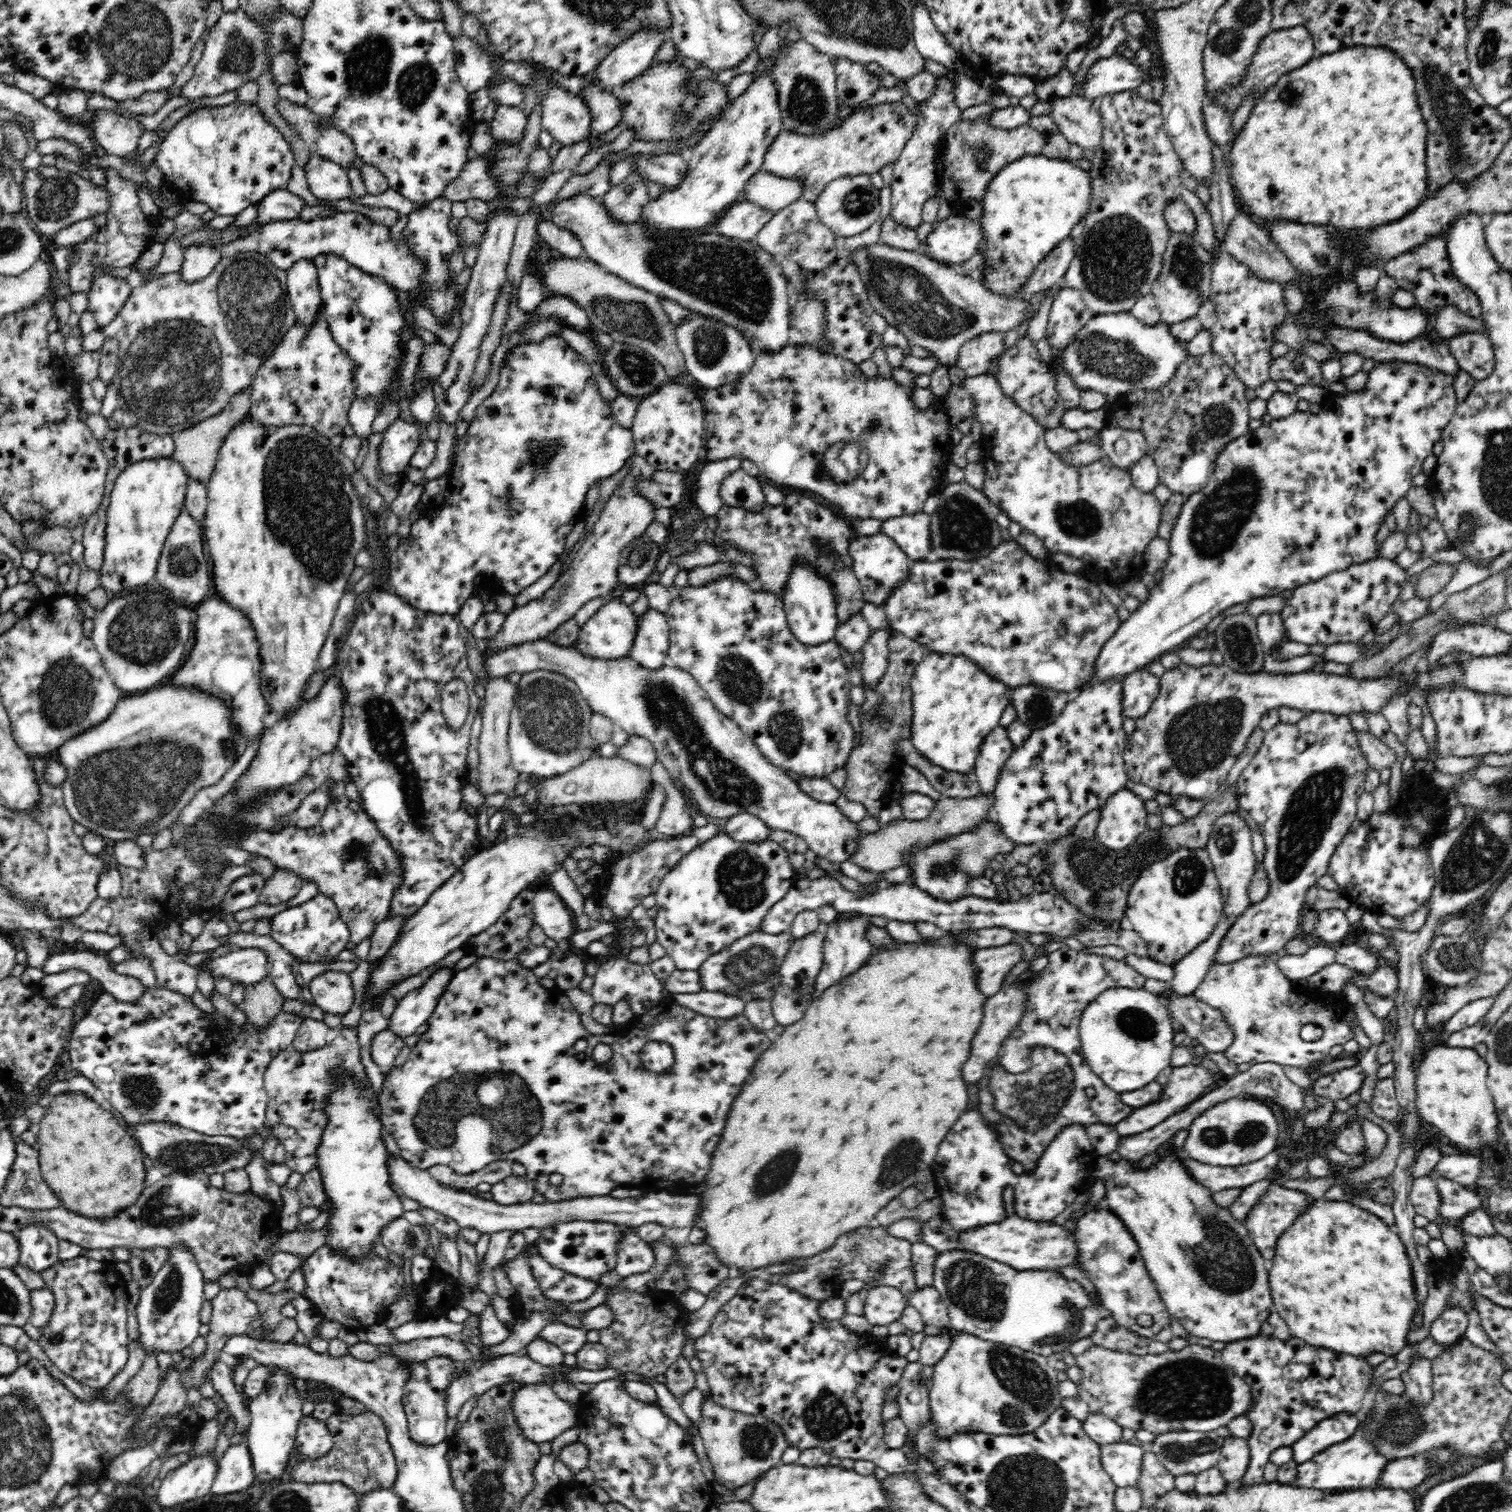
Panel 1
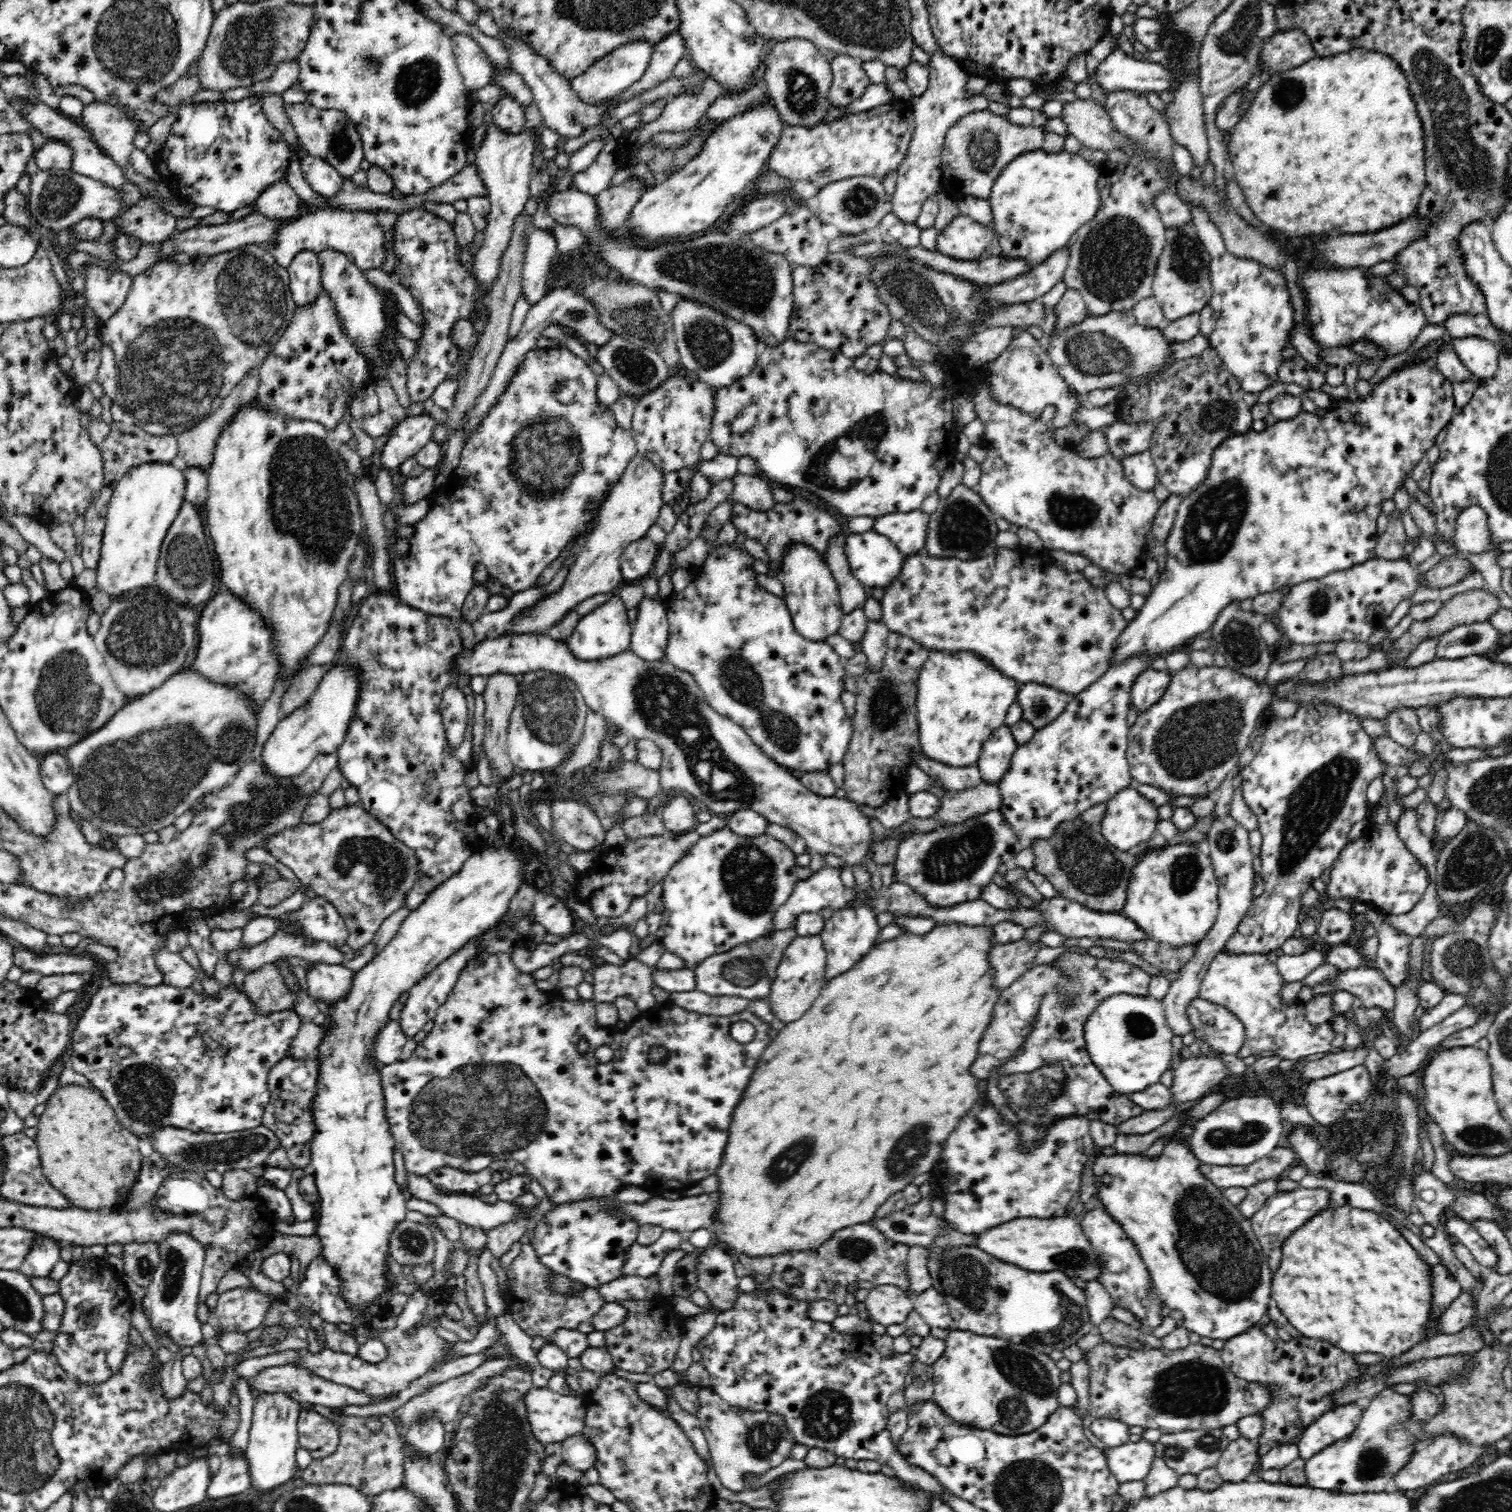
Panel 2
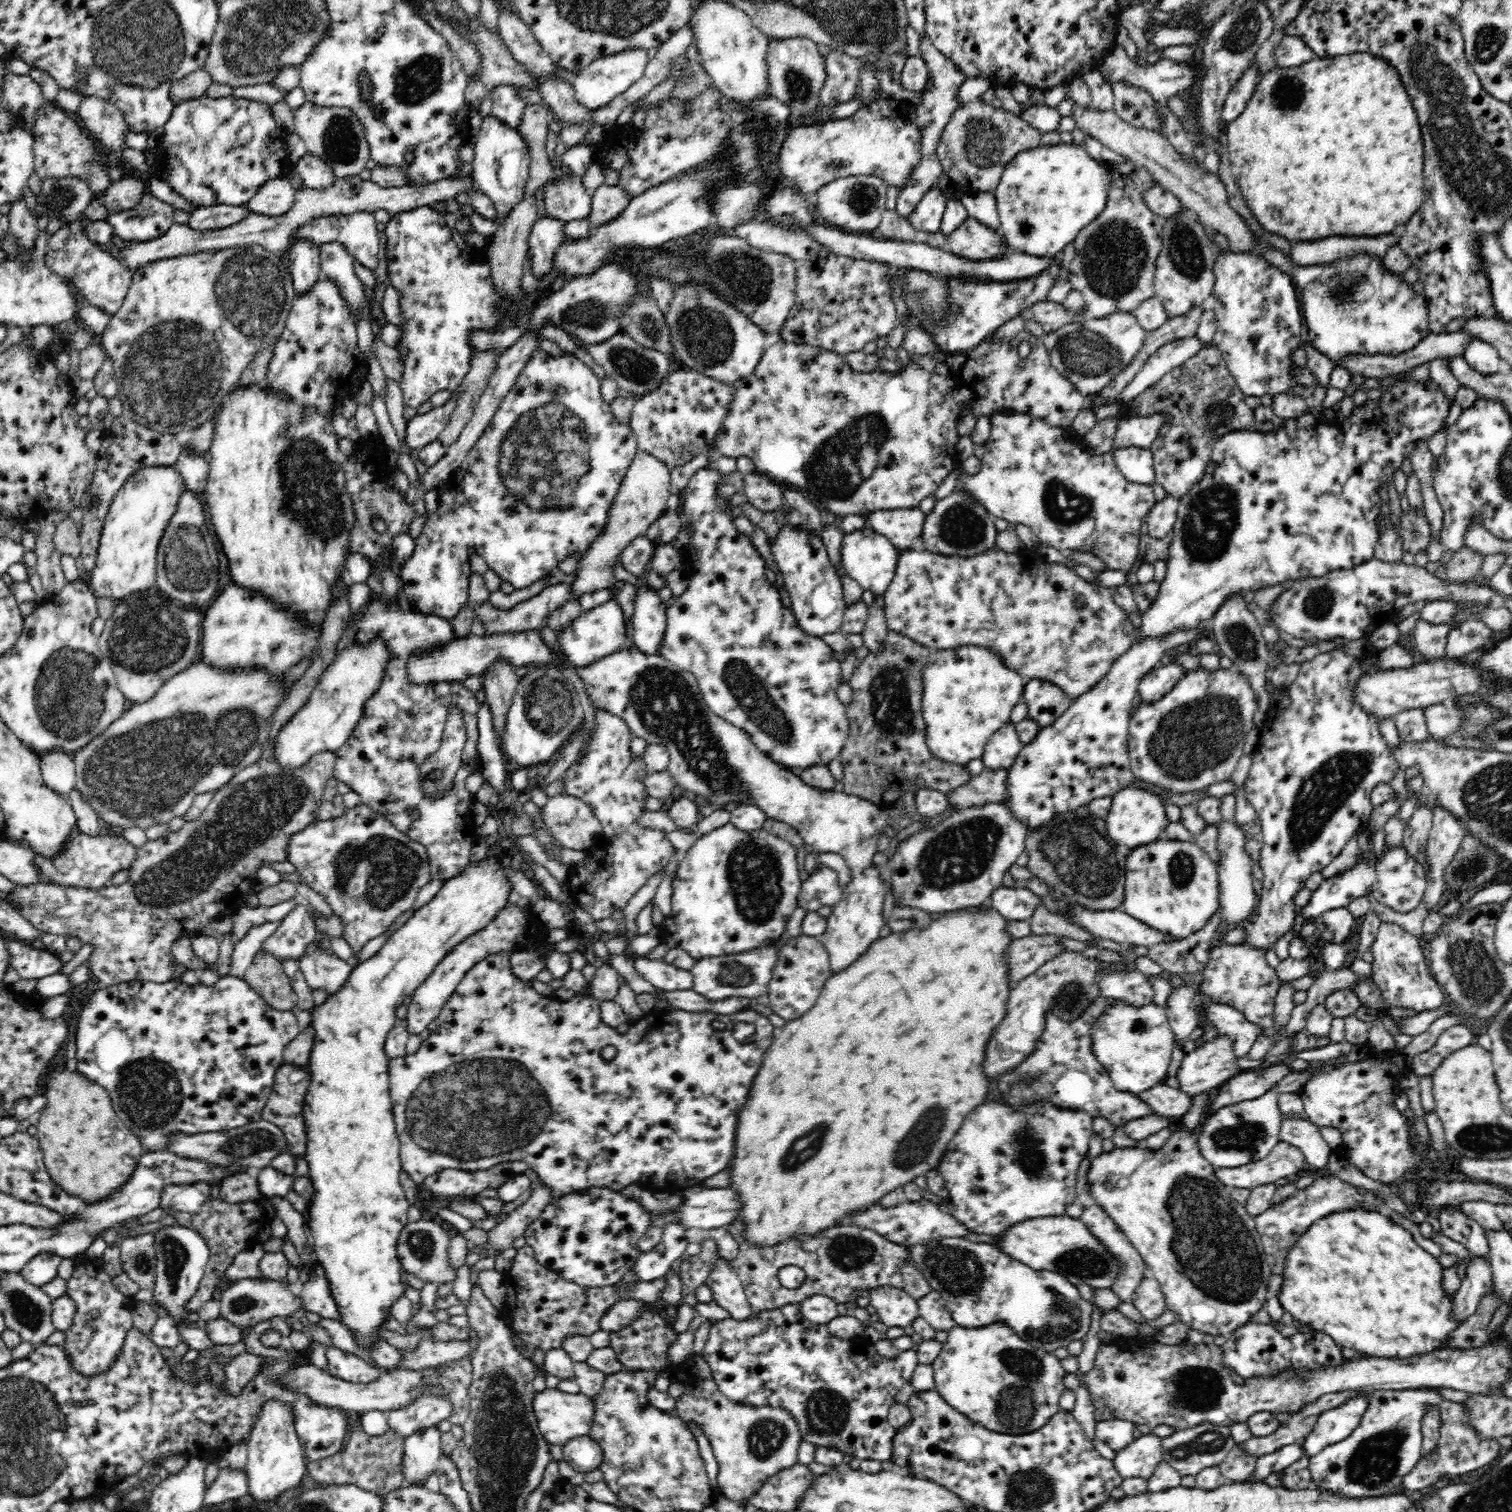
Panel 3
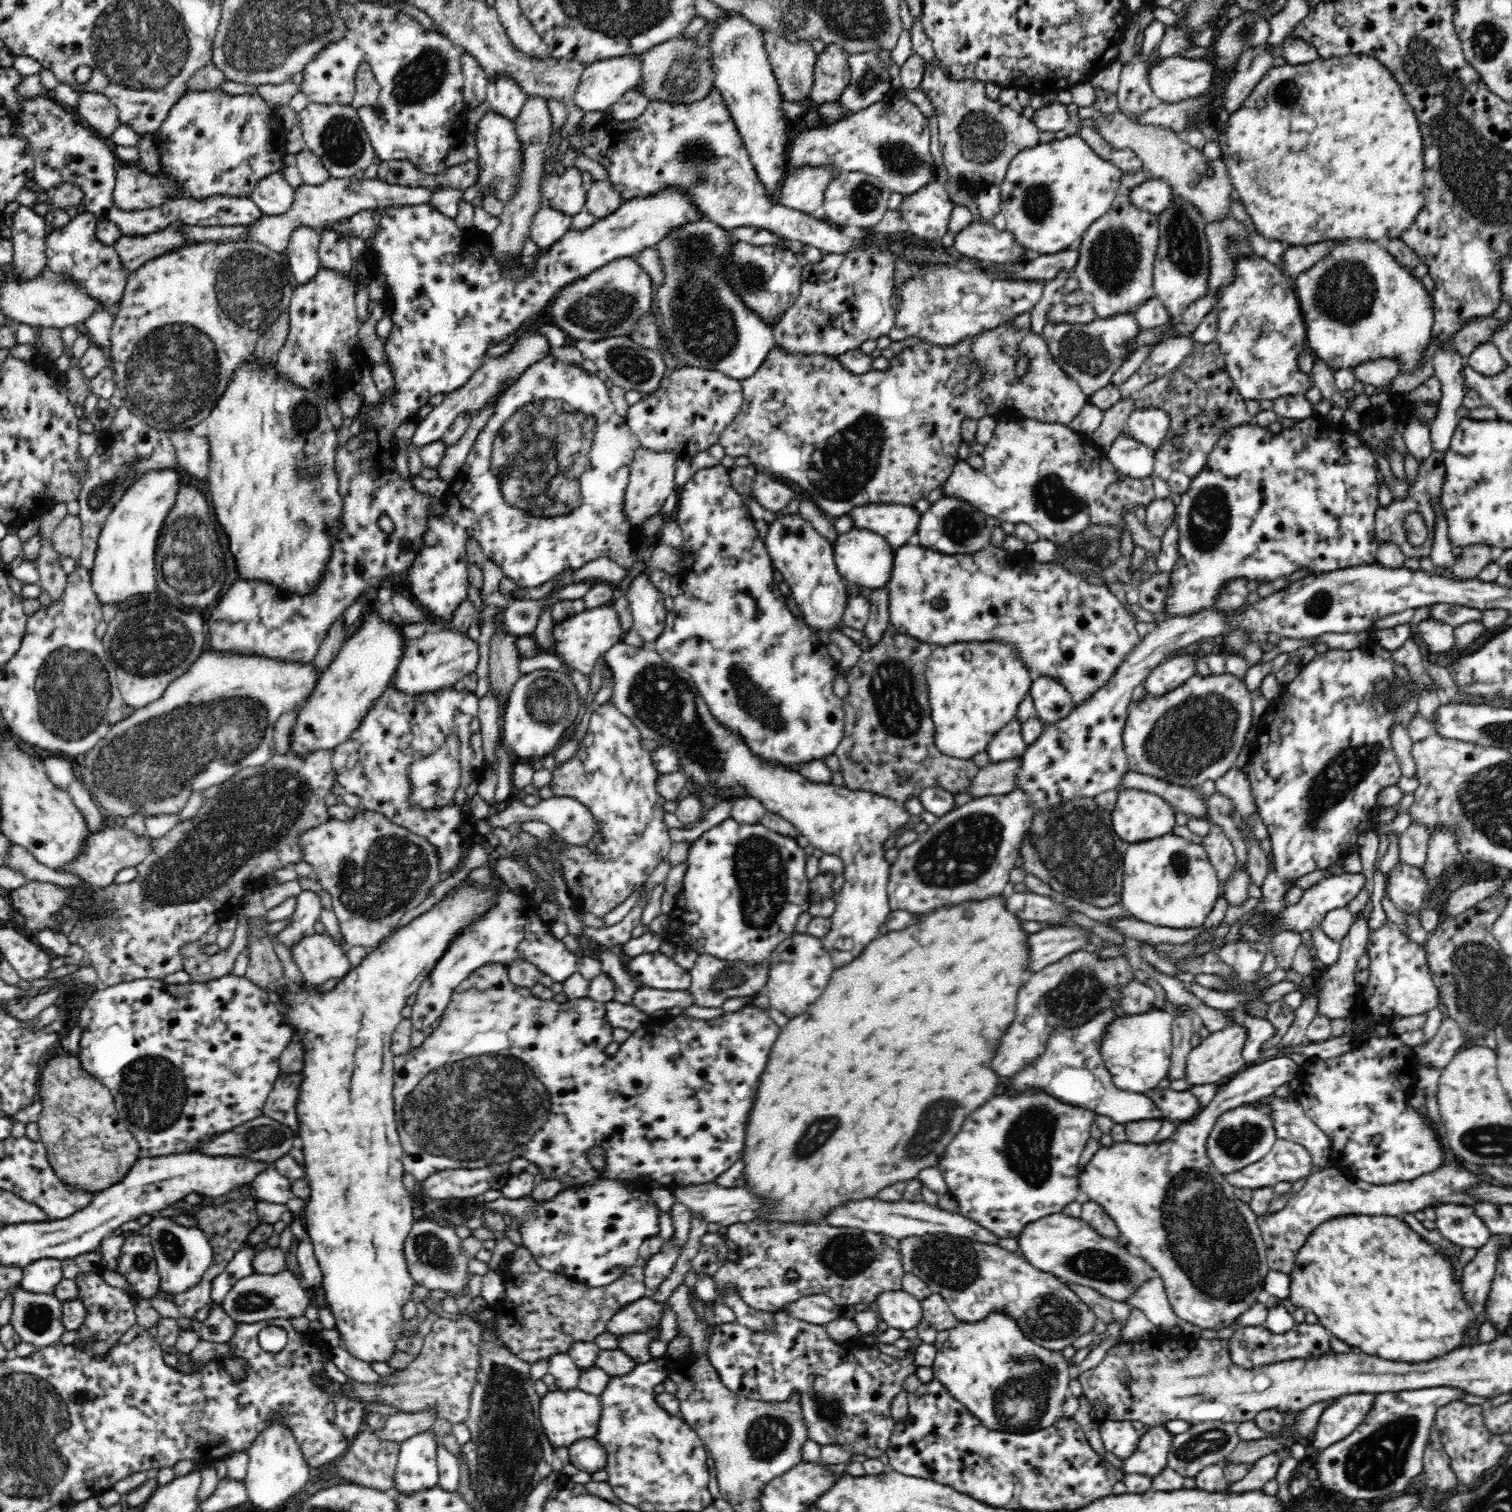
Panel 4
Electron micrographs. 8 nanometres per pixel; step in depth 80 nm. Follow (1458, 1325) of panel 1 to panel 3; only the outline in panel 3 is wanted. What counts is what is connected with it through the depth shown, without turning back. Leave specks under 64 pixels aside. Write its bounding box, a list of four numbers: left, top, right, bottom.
[1450,1257,1493,1325]

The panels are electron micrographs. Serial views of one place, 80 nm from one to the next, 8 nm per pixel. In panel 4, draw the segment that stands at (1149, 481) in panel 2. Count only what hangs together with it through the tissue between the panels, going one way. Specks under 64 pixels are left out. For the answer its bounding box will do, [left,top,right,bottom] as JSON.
[1107,435,1155,477]

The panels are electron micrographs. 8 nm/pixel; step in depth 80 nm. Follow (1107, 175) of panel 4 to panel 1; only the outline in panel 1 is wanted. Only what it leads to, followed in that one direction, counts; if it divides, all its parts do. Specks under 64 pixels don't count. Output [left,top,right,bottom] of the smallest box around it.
[974,156,1090,300]

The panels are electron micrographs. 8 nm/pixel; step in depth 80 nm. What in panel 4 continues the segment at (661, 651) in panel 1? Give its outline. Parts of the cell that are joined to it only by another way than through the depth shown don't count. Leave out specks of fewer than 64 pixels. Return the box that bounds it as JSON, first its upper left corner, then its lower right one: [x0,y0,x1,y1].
[624,572,667,648]

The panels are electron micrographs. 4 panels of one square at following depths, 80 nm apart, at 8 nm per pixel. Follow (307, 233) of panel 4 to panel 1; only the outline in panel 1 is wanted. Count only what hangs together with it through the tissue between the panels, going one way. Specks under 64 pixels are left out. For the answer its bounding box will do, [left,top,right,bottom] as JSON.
[286,259,322,329]

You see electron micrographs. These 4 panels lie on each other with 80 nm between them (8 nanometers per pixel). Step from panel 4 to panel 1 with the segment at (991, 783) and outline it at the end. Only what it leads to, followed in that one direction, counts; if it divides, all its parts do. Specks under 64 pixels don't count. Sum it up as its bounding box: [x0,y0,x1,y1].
[852,795,994,872]

